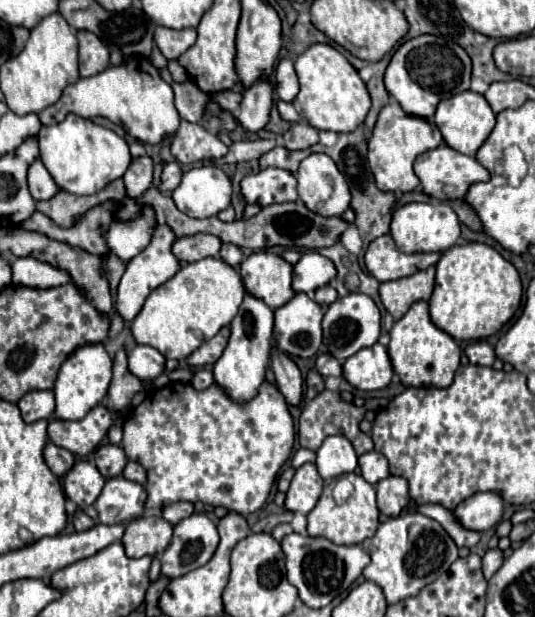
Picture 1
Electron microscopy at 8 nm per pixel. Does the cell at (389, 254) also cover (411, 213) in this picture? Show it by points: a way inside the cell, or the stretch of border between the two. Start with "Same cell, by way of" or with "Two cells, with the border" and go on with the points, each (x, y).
Two cells, with the border (390, 234), (391, 237), (393, 237), (393, 239), (395, 240), (397, 249), (399, 249), (399, 251), (402, 251), (403, 253), (413, 254), (442, 252)

